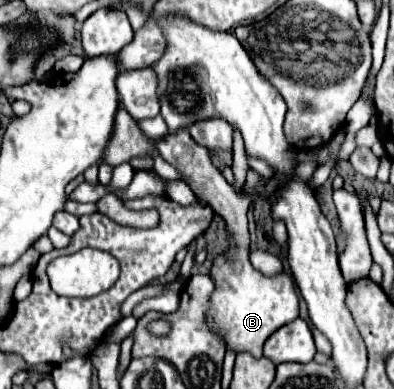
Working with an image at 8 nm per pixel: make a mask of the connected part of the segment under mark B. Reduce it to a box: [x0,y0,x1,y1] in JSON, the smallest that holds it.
[159,128,299,358]

